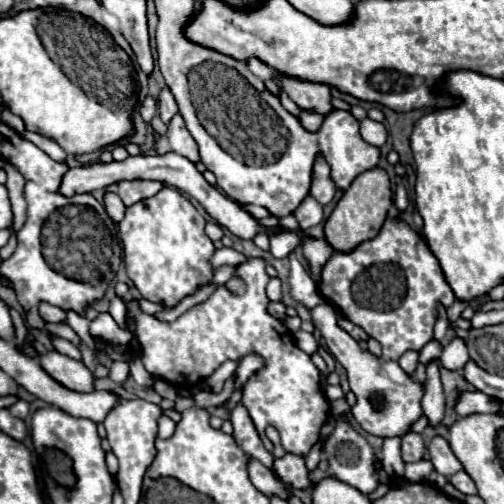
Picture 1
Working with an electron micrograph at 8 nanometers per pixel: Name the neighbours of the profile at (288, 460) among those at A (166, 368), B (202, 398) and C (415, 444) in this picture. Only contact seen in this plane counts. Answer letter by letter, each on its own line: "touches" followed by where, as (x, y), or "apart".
A: touches (295, 453)
B: apart
C: apart

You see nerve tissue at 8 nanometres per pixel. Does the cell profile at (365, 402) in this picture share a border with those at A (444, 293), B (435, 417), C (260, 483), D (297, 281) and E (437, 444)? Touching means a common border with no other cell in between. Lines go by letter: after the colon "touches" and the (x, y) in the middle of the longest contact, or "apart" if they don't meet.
A: touches (388, 360)
B: touches (421, 399)
C: apart
D: touches (318, 304)
E: apart

